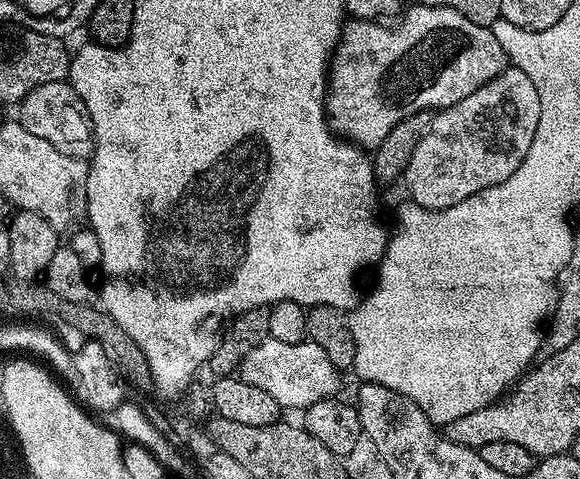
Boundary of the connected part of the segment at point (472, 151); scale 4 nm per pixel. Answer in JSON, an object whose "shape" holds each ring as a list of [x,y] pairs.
{"shape":[[[506,67],[504,72],[491,78],[491,82],[479,86],[475,94],[467,94],[467,98],[434,115],[431,130],[427,130],[423,142],[419,142],[415,154],[411,154],[411,162],[403,177],[403,184],[409,187],[408,199],[438,212],[463,202],[463,198],[471,198],[471,194],[479,194],[479,190],[503,183],[519,170],[523,158],[527,158],[527,150],[531,150],[535,138],[535,126],[539,126],[539,90],[535,90],[531,78],[527,78],[523,70]]]}

